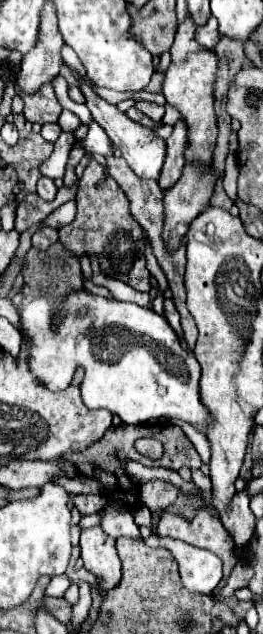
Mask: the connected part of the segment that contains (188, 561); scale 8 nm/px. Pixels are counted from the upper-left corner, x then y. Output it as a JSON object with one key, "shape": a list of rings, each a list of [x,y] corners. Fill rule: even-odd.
{"shape":[[[158,535],[146,537],[144,543],[150,547],[164,547],[174,555],[180,567],[182,585],[188,591],[210,595],[218,587],[222,579],[222,561],[212,551],[194,549],[192,545],[186,545],[184,541],[164,539]]]}

